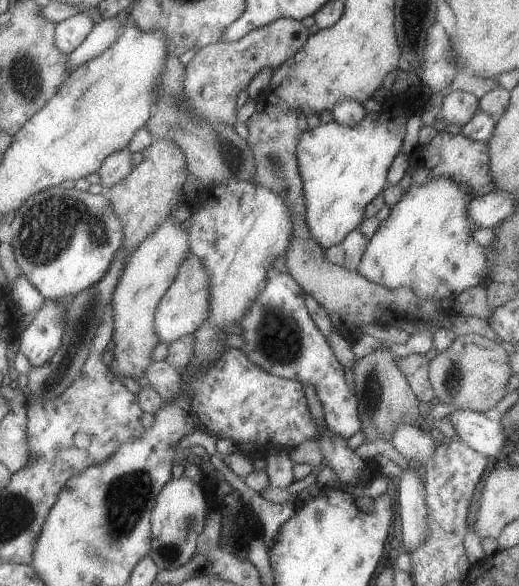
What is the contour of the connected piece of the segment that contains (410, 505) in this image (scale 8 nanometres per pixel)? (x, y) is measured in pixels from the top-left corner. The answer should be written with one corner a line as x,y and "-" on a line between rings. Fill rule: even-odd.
417,469
403,470
397,487
401,549
413,552
428,538
428,509
424,483
417,477

